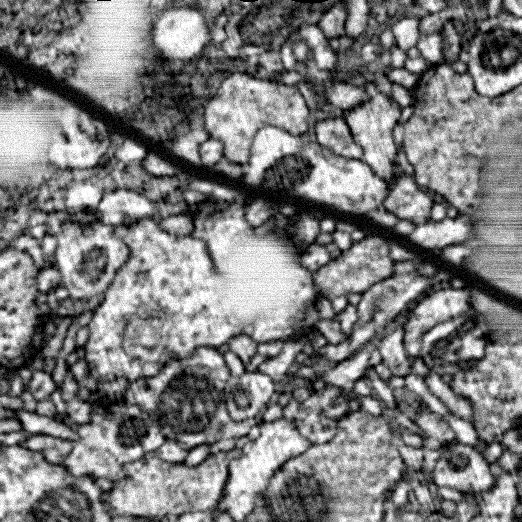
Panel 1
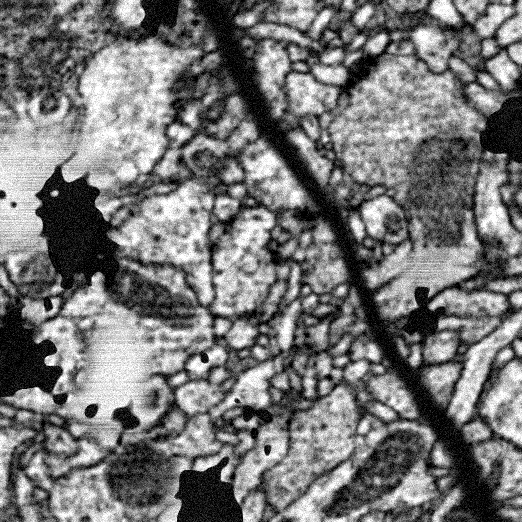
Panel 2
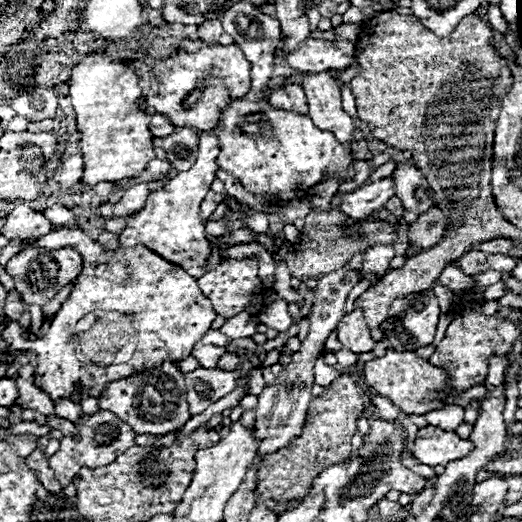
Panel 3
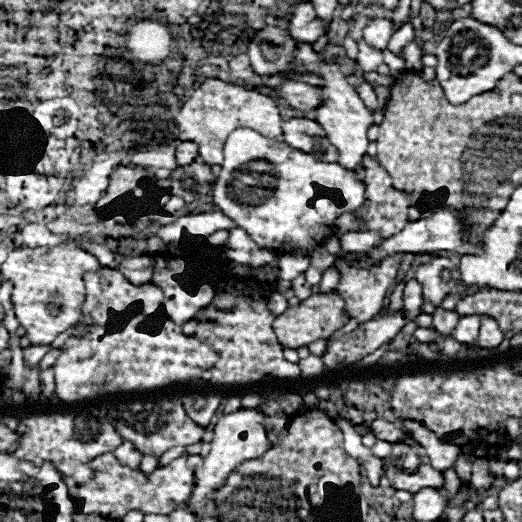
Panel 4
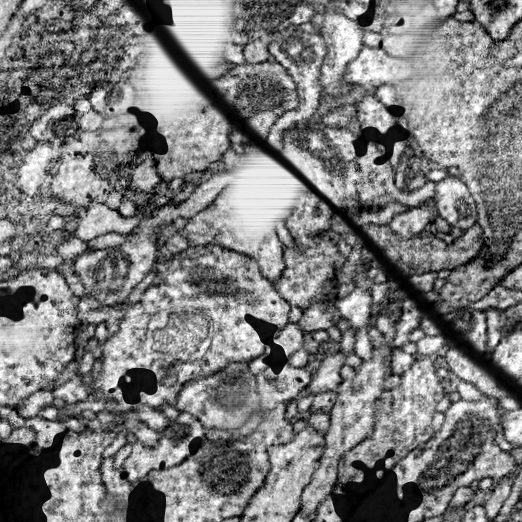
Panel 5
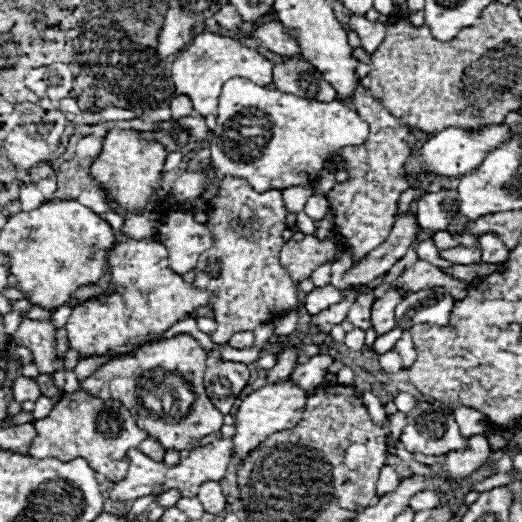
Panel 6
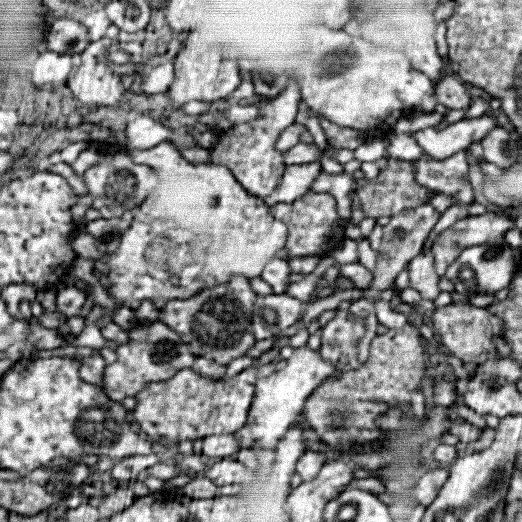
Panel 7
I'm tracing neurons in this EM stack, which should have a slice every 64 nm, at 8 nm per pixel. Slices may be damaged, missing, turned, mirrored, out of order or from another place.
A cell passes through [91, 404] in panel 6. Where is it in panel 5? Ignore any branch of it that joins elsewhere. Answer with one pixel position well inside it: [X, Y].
[183, 436]

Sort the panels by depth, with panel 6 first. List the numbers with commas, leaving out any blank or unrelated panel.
6, 4, 1, 7, 3, 5, 2

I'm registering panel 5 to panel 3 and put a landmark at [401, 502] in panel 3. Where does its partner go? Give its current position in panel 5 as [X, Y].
[484, 487]

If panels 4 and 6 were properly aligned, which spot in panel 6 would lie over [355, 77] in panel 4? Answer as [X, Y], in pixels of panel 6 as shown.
[344, 21]

